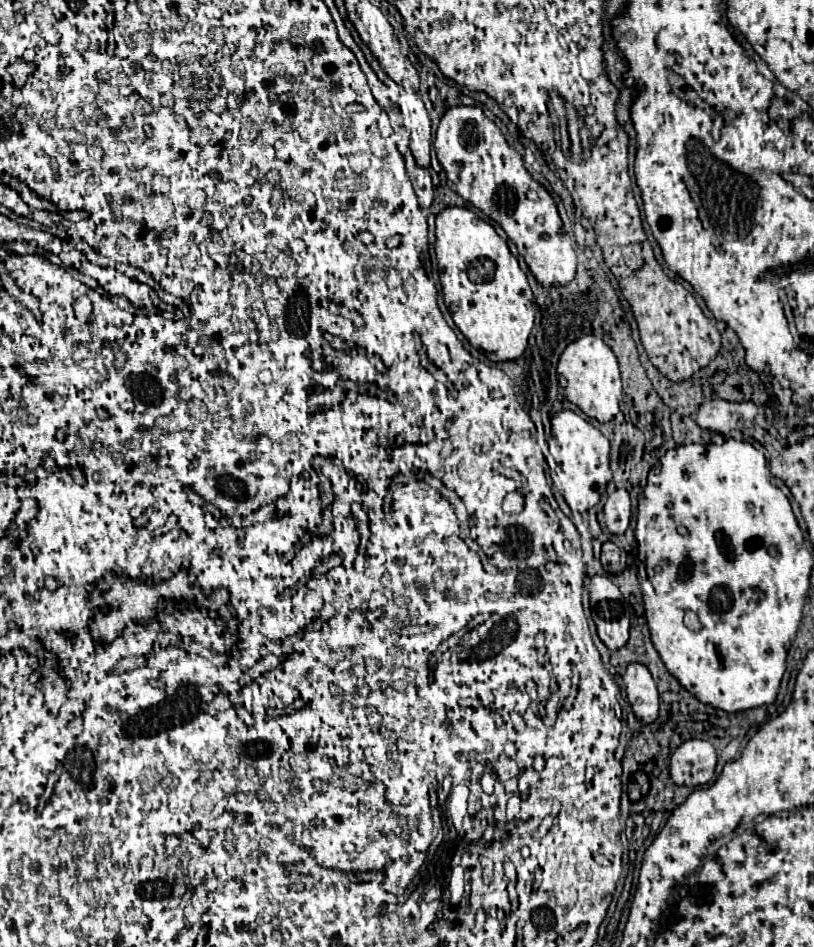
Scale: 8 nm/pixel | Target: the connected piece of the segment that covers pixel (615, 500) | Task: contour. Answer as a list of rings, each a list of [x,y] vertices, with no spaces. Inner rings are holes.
[[[624,488],[609,494],[604,504],[604,522],[612,534],[624,534],[632,516],[629,492]]]

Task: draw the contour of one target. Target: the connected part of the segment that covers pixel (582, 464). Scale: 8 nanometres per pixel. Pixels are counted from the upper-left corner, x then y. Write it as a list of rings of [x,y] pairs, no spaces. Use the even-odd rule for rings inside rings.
[[[562,410],[551,418],[552,434],[548,438],[549,451],[556,462],[556,470],[550,472],[556,490],[564,496],[570,510],[586,512],[600,502],[606,484],[612,480],[612,470],[608,466],[610,442],[608,438],[590,422],[572,410]]]

